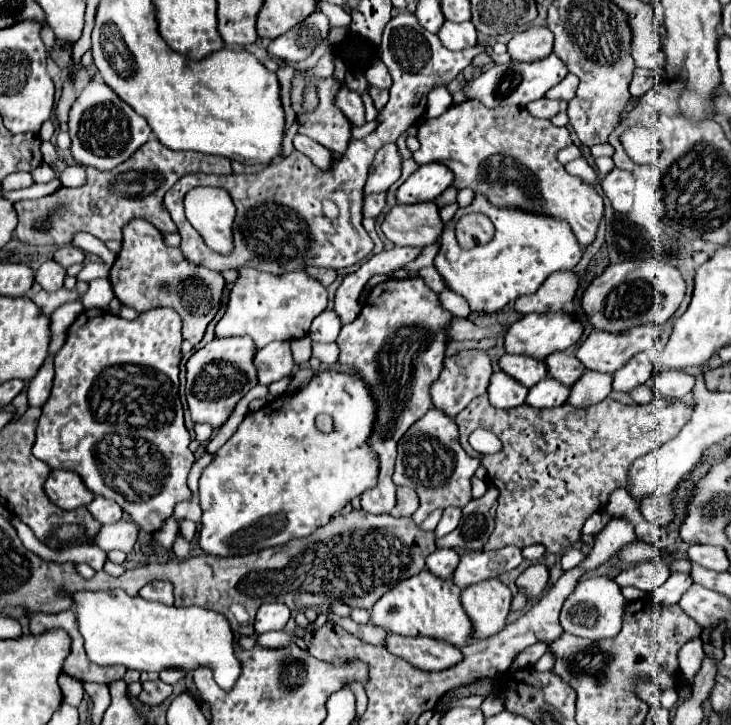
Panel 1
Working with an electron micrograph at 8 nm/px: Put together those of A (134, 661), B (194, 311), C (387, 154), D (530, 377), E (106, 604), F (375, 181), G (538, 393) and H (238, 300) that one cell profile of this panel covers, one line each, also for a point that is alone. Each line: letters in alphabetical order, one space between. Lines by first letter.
A E
B
C F
D
G
H

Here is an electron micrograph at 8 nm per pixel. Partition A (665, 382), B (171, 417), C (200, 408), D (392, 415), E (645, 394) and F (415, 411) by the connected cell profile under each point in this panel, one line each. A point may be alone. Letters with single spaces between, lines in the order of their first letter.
A
B
C
D F
E

